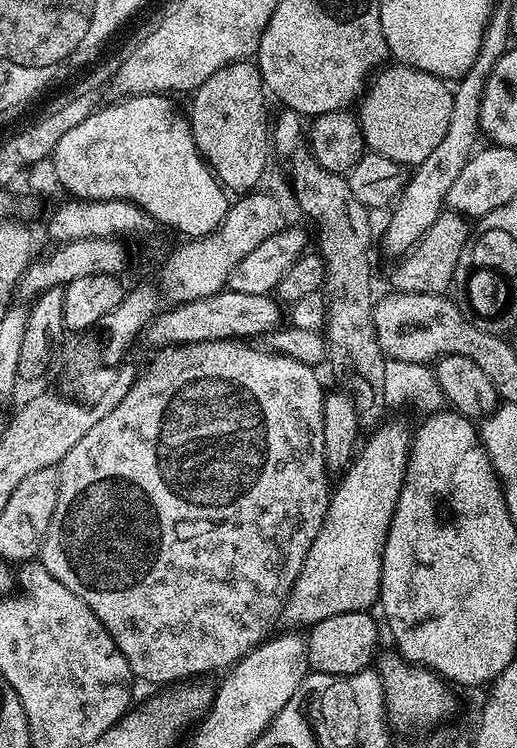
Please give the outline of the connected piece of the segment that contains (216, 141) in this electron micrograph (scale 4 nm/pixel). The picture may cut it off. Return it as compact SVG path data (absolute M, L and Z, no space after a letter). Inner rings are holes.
M248 60L227 64L191 93L190 123L200 155L232 194L247 194L264 176L270 157L270 116L260 69Z

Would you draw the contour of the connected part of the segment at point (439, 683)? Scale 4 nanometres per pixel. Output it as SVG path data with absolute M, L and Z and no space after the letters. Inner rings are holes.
M395 651L381 655L378 671L384 687L384 704L388 707L388 723L400 732L412 732L415 728L432 728L448 720L456 712L456 696L453 685L429 668L403 660Z

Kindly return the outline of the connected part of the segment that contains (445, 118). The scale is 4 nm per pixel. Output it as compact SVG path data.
M399 62L393 65L393 68L381 67L367 85L358 104L360 129L368 152L376 152L403 166L417 166L446 136L454 105L453 89L441 76L426 74Z

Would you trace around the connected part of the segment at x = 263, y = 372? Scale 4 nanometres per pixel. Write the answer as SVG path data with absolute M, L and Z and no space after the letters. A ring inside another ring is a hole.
M214 340L201 344L178 344L159 349L155 353L156 361L145 372L143 370L137 375L133 386L126 393L126 398L122 399L122 402L119 402L118 406L106 418L102 418L100 422L94 422L93 428L72 447L70 454L66 454L66 458L62 458L59 462L58 506L54 506L54 518L50 522L50 530L46 530L44 545L40 547L39 563L43 564L46 570L50 570L50 574L54 574L54 578L58 578L58 582L62 582L62 586L66 586L66 590L78 594L78 598L82 598L82 602L86 602L86 606L90 606L90 610L94 610L98 622L102 622L102 626L106 626L110 638L114 638L118 650L122 650L122 658L126 658L132 675L137 681L145 680L148 684L172 686L177 682L187 681L189 678L203 677L200 676L203 672L216 672L219 668L227 670L233 664L237 664L247 652L264 643L266 637L273 631L273 629L271 630L272 623L281 619L284 604L306 562L306 554L318 538L318 530L324 525L324 519L328 517L330 473L324 461L324 435L322 434L326 388L320 385L315 367L296 361L292 357L283 356L278 352L265 350L260 346L259 348L251 348L250 345L251 343L235 340Z

